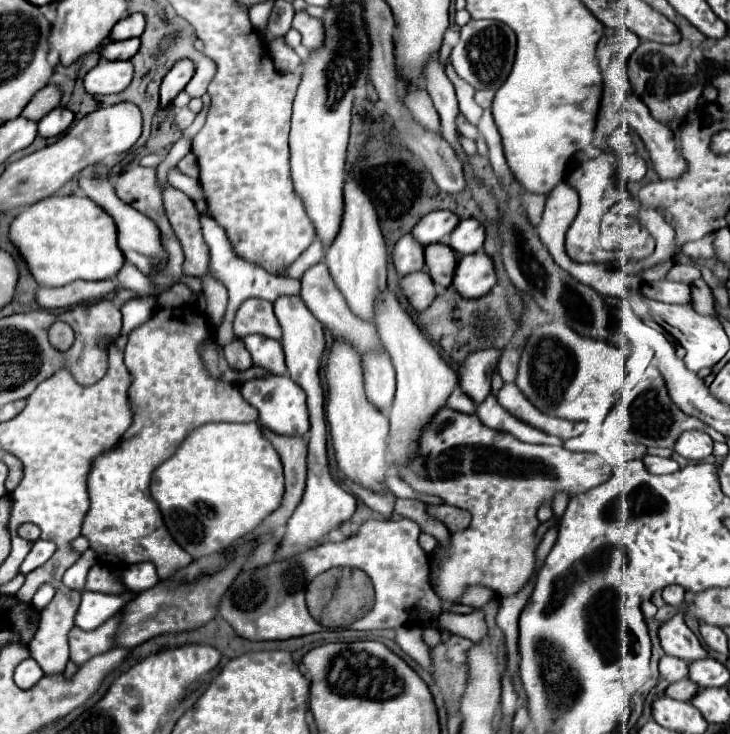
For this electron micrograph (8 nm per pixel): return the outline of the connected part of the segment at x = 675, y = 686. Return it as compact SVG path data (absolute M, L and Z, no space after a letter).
M683 678L681 682L673 682L673 684L669 684L667 690L665 690L665 696L687 702L689 698L693 698L693 694L695 694L697 690L699 690L699 688L697 688L695 682L691 682L689 678Z

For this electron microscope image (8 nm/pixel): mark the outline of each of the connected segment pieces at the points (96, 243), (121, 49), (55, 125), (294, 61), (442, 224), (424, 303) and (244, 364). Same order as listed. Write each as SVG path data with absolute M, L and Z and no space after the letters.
M81 194L49 196L23 208L9 228L9 238L19 248L39 286L59 288L75 280L109 280L125 264L125 256L117 244L115 220Z
M131 38L125 42L109 42L101 48L101 60L115 62L115 60L129 60L139 50L139 38Z
M55 108L51 110L41 122L39 122L39 134L45 138L53 138L63 134L73 122L73 112L67 108Z
M275 38L269 44L269 56L273 58L273 64L279 72L295 72L301 66L301 58L291 50L291 46L285 42L285 38Z
M437 210L431 212L427 216L423 216L415 228L413 228L413 238L421 244L421 246L429 246L429 244L445 244L447 236L455 230L455 226L459 224L459 218L449 212L449 210Z
M425 270L401 278L401 292L415 312L423 312L435 298L437 288Z
M237 340L233 344L227 344L223 348L223 353L229 366L235 370L244 371L252 366L251 355L245 350L241 340Z

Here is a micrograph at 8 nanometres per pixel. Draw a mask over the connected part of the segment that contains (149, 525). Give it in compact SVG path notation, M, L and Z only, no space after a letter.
M191 306L157 310L145 324L129 334L125 366L133 378L129 386L133 424L125 434L135 436L121 440L117 446L97 456L87 474L91 508L83 520L81 536L89 540L89 548L99 554L102 564L114 563L116 567L124 567L124 563L153 562L162 580L187 568L193 558L173 542L161 520L161 512L149 494L153 470L175 452L191 430L201 424L257 420L257 410L245 402L239 384L213 380L205 372L203 360L199 358L199 344L209 340L211 334L207 318L197 314L199 312Z

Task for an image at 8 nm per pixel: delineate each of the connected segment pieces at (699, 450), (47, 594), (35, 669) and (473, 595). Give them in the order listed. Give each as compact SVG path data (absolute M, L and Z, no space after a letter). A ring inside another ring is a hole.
M689 430L677 440L675 452L687 460L705 460L713 454L713 440L699 430Z
M45 584L45 586L41 586L41 588L37 590L37 594L33 596L33 606L35 606L37 610L43 610L43 608L51 602L53 596L55 596L55 588L49 586L49 584ZM35 600L37 600L37 602L35 602Z
M33 658L23 660L23 662L17 666L17 670L15 670L15 684L17 684L19 688L23 688L23 690L35 686L41 678L43 678L43 670L41 670L41 666L39 666Z
M471 586L465 594L459 596L459 604L471 606L471 608L481 608L481 606L485 606L493 596L495 596L495 594L493 594L491 588L485 588L485 586Z

